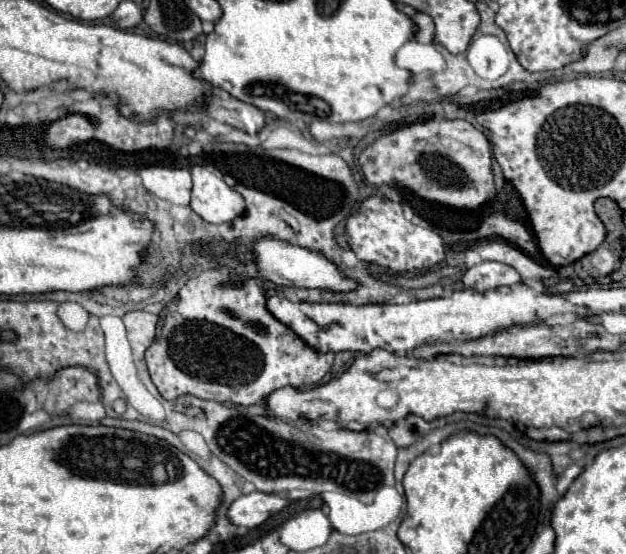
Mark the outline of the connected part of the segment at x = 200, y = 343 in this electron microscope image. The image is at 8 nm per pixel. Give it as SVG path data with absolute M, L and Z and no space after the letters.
M224 270L198 272L200 276L188 278L180 288L180 300L174 312L166 314L160 338L146 352L146 364L154 386L164 400L176 400L184 394L192 394L202 400L230 402L230 404L262 404L264 398L278 388L314 386L332 368L334 354L322 354L300 340L288 326L278 322L266 308L266 294L254 278L246 278L240 286L230 284L230 276Z

